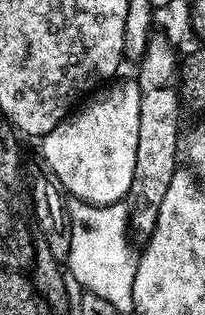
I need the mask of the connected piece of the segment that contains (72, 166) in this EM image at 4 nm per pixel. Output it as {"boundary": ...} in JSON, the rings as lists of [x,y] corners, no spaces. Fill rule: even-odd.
{"boundary":[[[136,78],[120,79],[110,82],[104,88],[106,91],[102,95],[94,94],[88,100],[90,103],[86,107],[78,106],[62,123],[55,125],[55,129],[51,133],[47,133],[40,140],[41,151],[45,154],[46,164],[44,163],[44,166],[51,172],[52,178],[54,180],[61,179],[57,180],[60,186],[67,191],[69,187],[70,193],[77,195],[73,197],[83,197],[84,202],[94,205],[118,202],[119,197],[126,194],[133,176],[133,147],[139,145],[141,94]]]}

